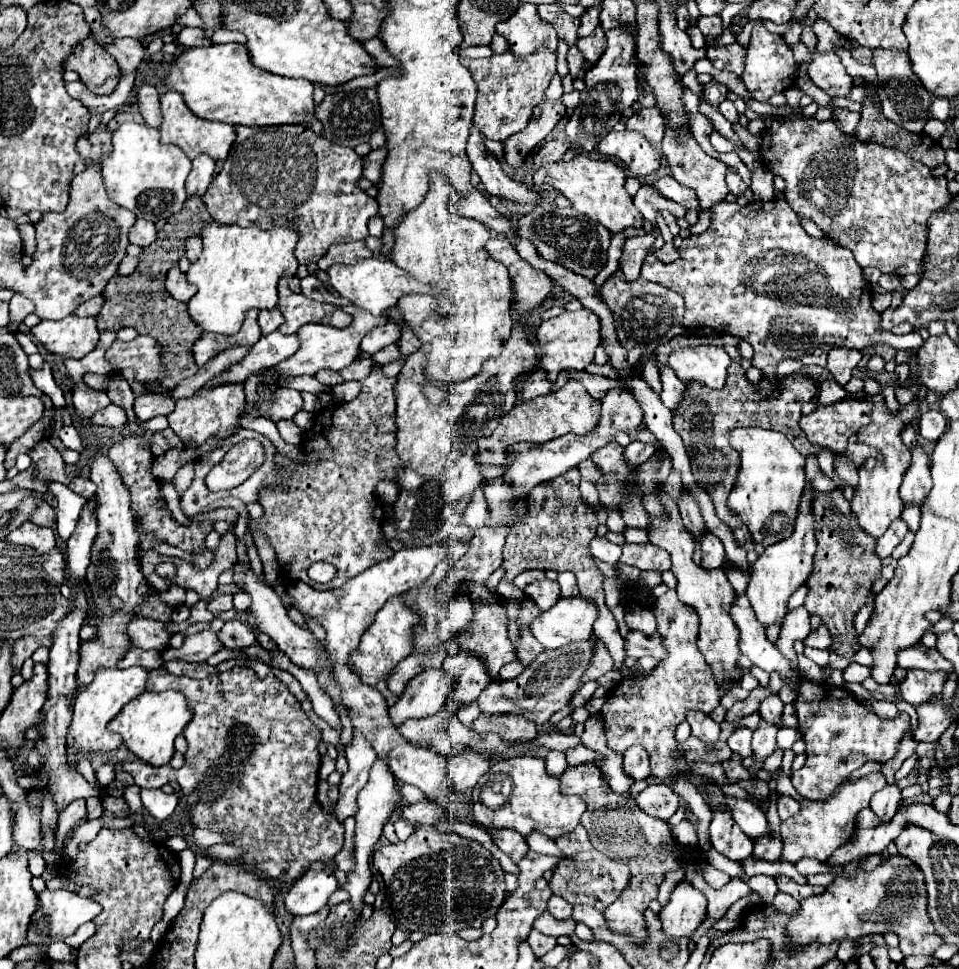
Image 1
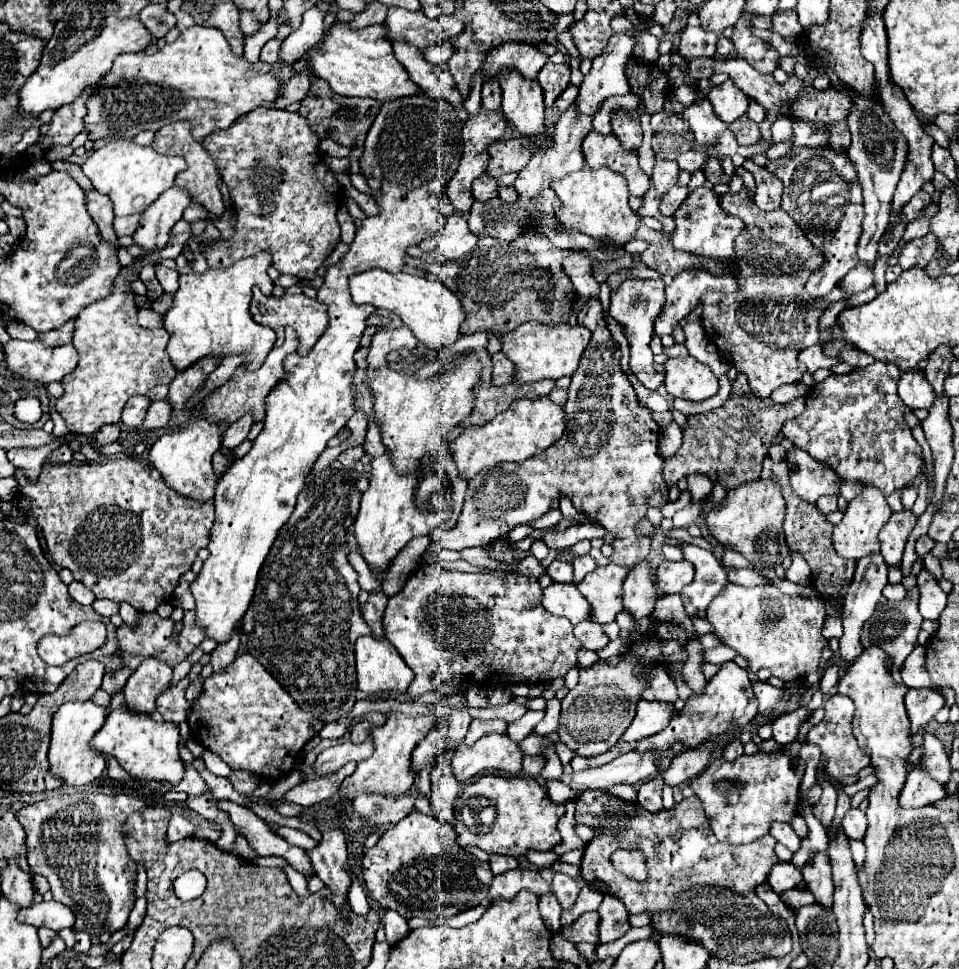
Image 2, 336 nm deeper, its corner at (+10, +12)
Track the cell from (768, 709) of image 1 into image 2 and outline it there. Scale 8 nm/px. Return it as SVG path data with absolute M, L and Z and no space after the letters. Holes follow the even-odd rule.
M801 707L793 713L785 713L785 715L779 715L771 727L773 727L773 739L779 743L779 745L787 745L787 743L793 743L797 739L797 733L799 733L799 725L801 721L807 717L807 709Z

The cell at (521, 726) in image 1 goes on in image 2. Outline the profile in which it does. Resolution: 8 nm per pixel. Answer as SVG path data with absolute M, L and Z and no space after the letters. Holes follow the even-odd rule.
M487 733L475 745L461 743L453 753L453 773L465 783L485 769L499 769L505 775L519 775L523 751L507 733Z

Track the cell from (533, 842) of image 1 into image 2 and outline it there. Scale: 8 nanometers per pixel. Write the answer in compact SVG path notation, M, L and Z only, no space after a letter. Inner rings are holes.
M557 873L557 875L553 877L553 891L555 891L561 907L563 907L563 909L569 909L569 907L575 903L575 899L577 899L577 895L579 895L581 889L577 887L577 879L575 879L575 877Z

